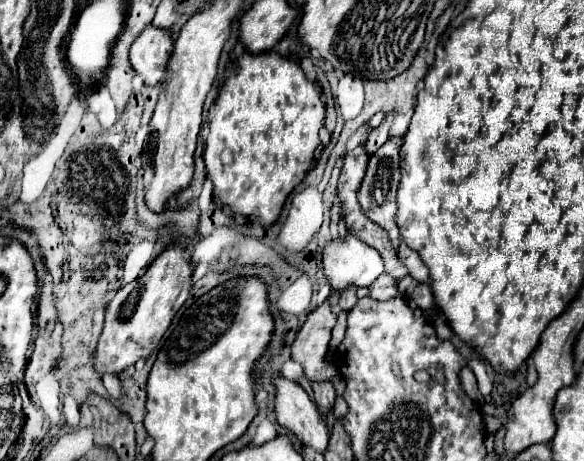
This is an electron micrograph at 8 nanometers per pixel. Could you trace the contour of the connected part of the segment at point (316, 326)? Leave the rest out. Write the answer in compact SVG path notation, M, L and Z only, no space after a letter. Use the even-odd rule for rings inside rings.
M326 298L308 314L292 344L292 358L302 364L308 380L332 380L338 374L336 368L324 362L336 318L338 316L330 310L330 300Z

